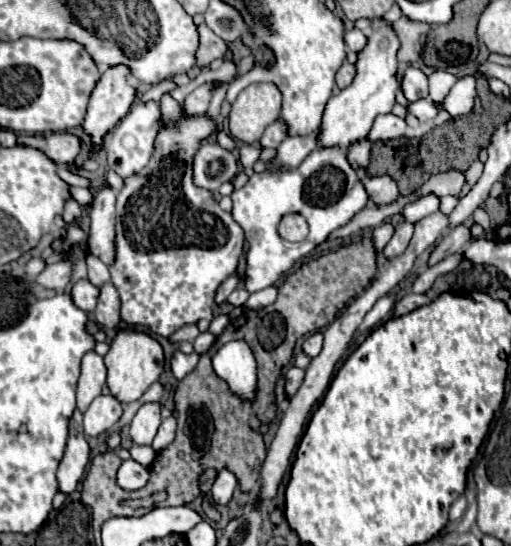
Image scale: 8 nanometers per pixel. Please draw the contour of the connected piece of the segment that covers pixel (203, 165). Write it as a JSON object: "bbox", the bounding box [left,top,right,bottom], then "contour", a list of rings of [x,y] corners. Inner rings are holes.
{"bbox":[194,143,238,193],"contour":[[[204,143],[194,157],[194,183],[212,193],[238,173],[238,157],[218,143]]]}

